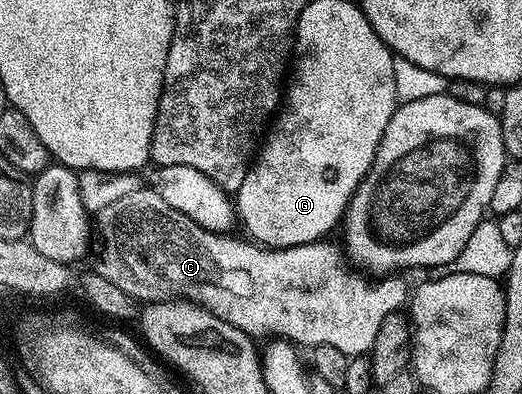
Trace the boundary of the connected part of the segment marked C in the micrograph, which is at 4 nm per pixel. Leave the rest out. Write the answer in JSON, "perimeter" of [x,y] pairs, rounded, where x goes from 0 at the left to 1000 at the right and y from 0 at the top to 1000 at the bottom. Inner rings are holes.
{"perimeter":[[[293,475],[253,485],[253,495],[199,525],[199,536],[186,543],[184,581],[195,589],[195,612],[203,619],[195,632],[192,690],[259,766],[370,764],[489,860],[538,860],[565,881],[626,876],[659,891],[669,909],[692,906],[715,886],[728,820],[736,820],[743,799],[764,792],[782,764],[782,734],[778,744],[768,701],[739,698],[718,711],[724,713],[718,723],[705,723],[684,703],[684,690],[669,693],[648,665],[630,609],[519,632],[477,609],[460,612],[450,596],[408,591],[337,536],[337,525],[314,515]]]}

